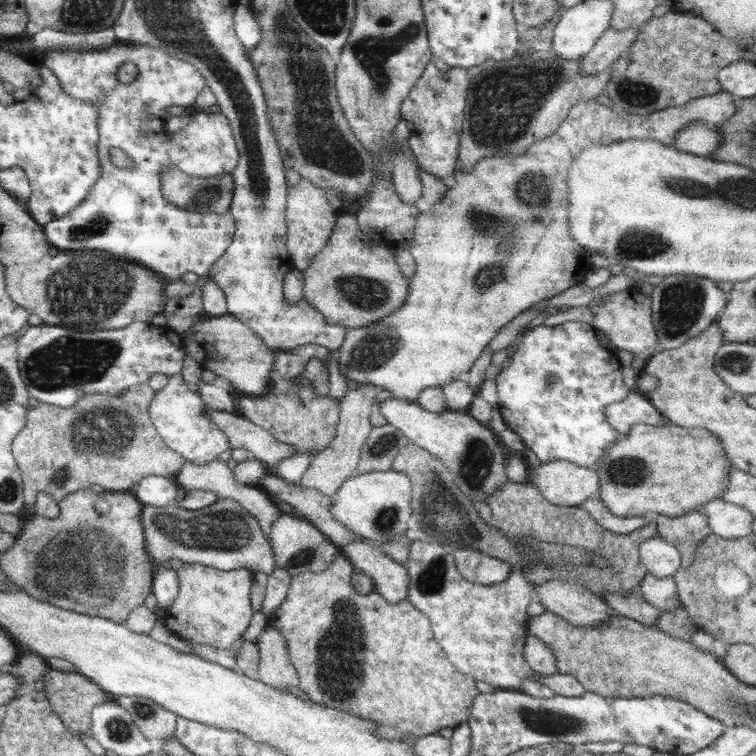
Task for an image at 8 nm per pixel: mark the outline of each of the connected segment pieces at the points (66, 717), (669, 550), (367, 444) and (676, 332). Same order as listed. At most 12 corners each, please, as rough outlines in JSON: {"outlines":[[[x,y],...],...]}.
{"outlines":[[[46,668],[46,699],[64,726],[90,735],[92,708],[113,698],[76,671]],[[653,533],[640,546],[648,576],[669,580],[681,568],[678,550]],[[390,423],[372,427],[358,475],[388,471],[410,443]],[[668,275],[652,292],[660,349],[714,323],[728,296],[716,281]]]}

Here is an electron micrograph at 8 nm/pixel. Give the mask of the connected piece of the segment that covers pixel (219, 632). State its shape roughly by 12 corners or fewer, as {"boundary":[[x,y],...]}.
{"boundary":[[187,563],[164,625],[238,654],[254,574]]}

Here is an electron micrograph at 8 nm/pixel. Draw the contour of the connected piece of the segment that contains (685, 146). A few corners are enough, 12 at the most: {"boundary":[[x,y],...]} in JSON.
{"boundary":[[690,121],[671,147],[690,155],[714,155],[722,142],[718,125]]}

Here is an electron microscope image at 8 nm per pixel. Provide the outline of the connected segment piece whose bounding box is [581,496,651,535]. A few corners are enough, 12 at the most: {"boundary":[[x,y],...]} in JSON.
{"boundary":[[598,496],[581,507],[613,534],[630,534],[651,523],[645,517],[615,516]]}

